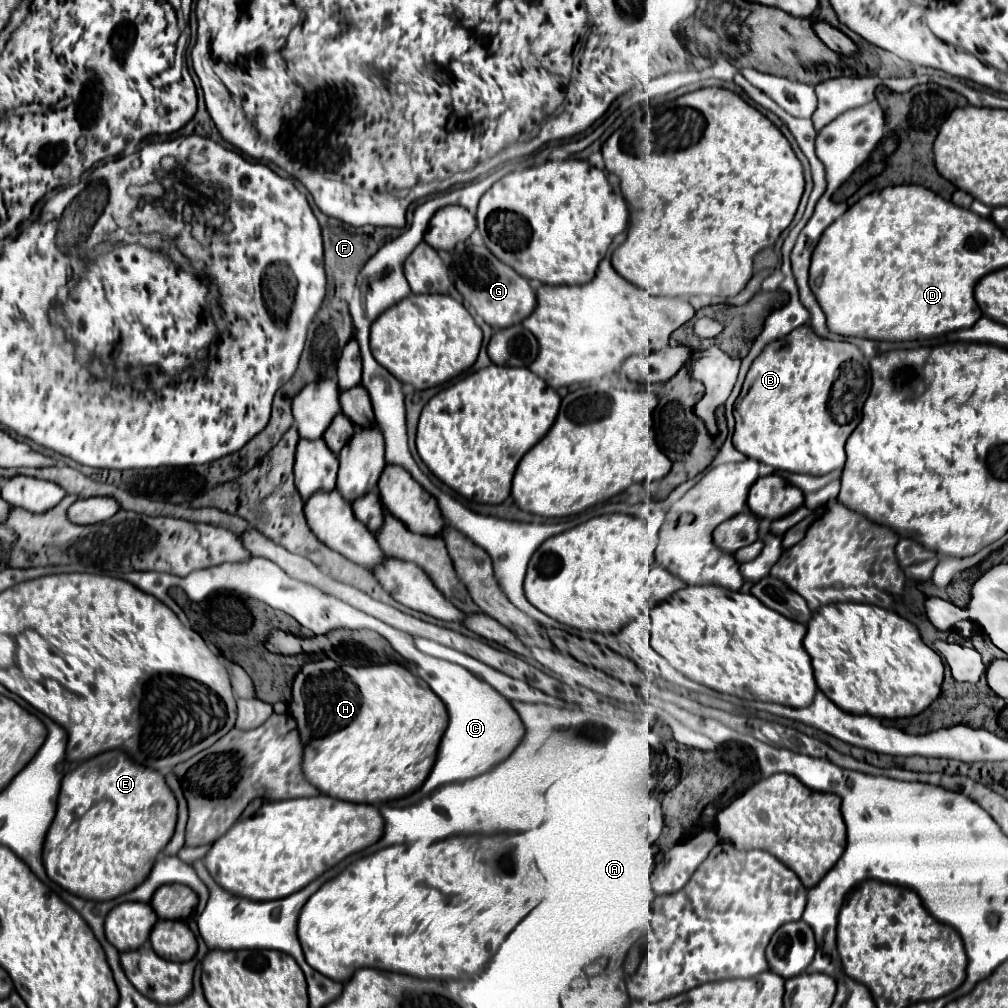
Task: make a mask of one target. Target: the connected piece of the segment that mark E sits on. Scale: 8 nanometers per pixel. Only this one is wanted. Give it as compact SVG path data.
M110 750L82 762L64 776L58 812L44 844L44 866L48 876L64 890L88 900L114 900L140 886L156 856L170 842L178 820L178 802L162 774L132 762L122 750Z

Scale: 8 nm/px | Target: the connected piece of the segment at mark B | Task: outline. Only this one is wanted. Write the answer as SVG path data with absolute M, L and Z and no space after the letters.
M800 326L792 330L784 340L768 344L764 352L752 362L742 392L734 404L734 448L744 452L748 458L754 458L758 462L770 464L776 470L786 472L822 476L832 470L844 468L844 444L856 428L854 418L858 418L860 424L862 406L870 392L866 362L868 360L854 344L820 338L810 326Z

